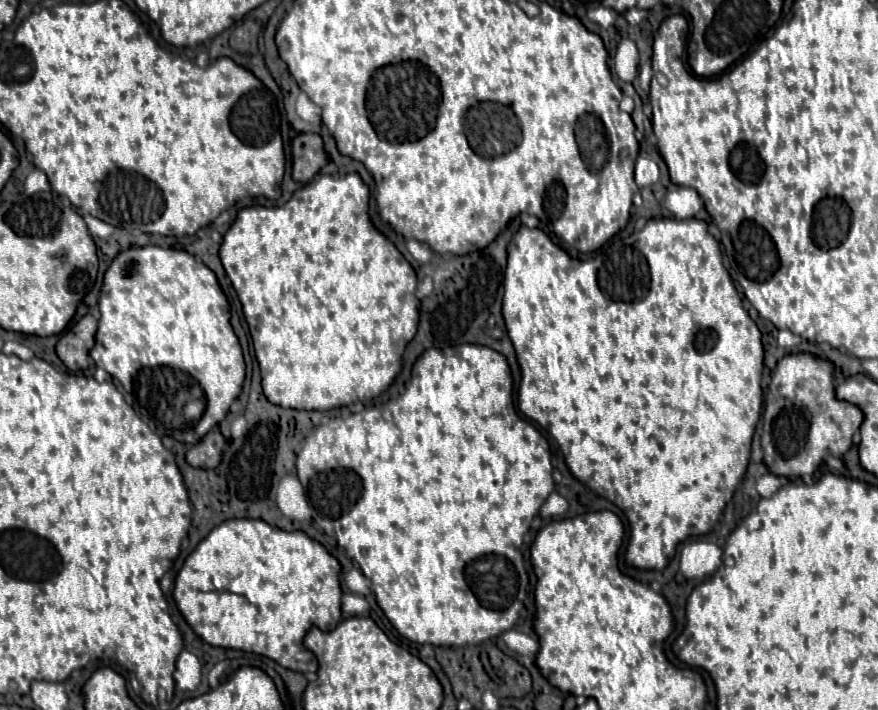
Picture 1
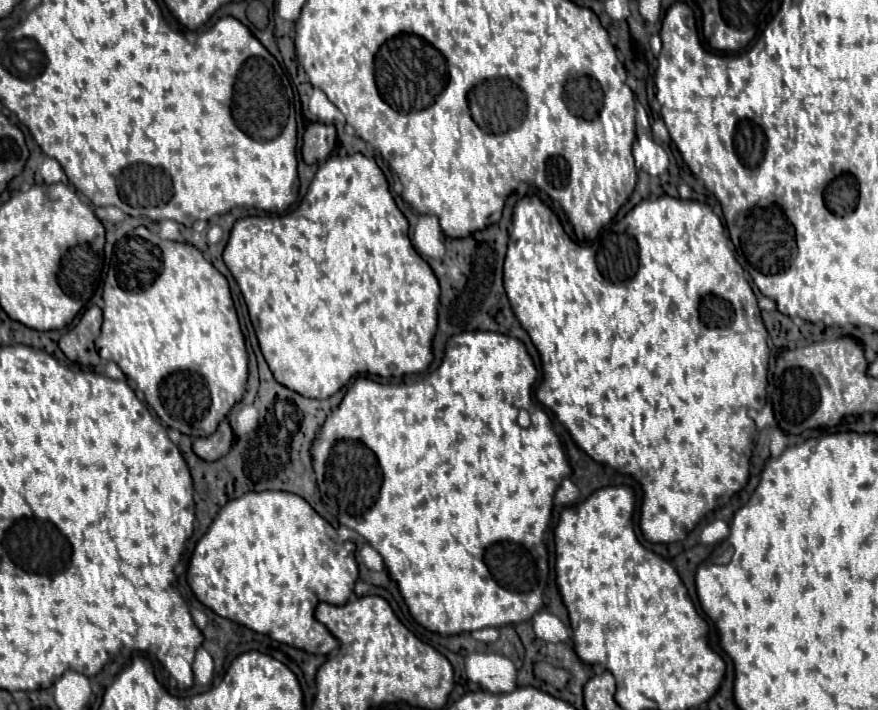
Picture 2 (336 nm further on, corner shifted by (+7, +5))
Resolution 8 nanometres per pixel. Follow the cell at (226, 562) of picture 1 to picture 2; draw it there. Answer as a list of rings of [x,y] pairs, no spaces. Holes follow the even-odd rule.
[[[261,491],[233,499],[217,513],[191,555],[187,583],[195,597],[217,615],[269,635],[273,641],[307,653],[329,655],[339,643],[327,627],[313,617],[315,607],[321,601],[343,605],[353,593],[357,575],[355,545],[351,541],[339,541],[337,531],[303,497],[283,491]]]

